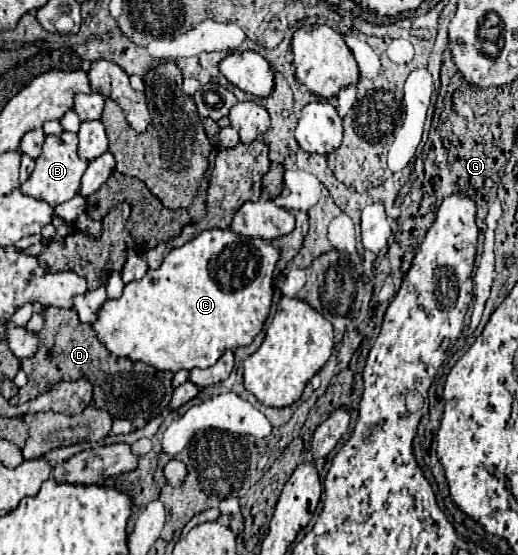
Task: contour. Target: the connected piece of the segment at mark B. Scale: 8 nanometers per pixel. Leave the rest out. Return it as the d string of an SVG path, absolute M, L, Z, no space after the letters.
M64 131L62 135L48 135L44 141L44 147L42 147L42 155L36 159L36 167L30 173L28 181L22 183L20 191L34 199L42 197L42 201L46 201L52 207L56 207L64 201L70 201L74 195L78 195L80 179L88 167L88 161L78 157L76 147L78 147L78 137L74 133Z

